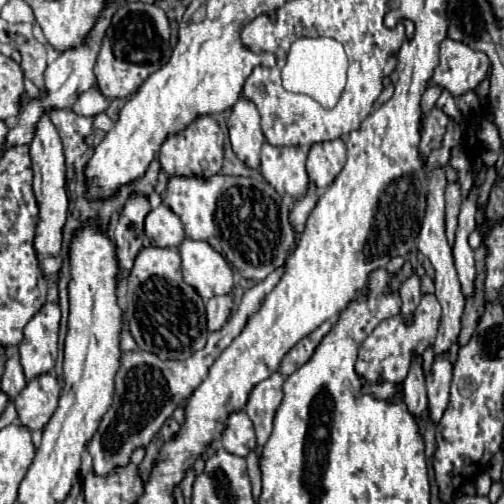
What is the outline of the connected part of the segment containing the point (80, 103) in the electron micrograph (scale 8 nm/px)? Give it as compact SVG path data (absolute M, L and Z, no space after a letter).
M89 89L87 93L81 93L79 99L73 105L73 111L81 117L93 117L103 113L109 107L109 101L95 89Z

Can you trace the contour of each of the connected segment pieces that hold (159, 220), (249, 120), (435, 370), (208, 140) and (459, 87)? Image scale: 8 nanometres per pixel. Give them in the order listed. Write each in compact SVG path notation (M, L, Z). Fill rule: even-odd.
M161 205L153 209L145 219L145 235L151 239L153 247L179 247L185 239L183 225L179 217L167 207Z
M241 97L233 105L231 117L227 119L227 127L229 127L231 147L239 157L239 161L243 161L243 165L249 169L259 169L261 163L259 155L265 137L259 127L259 113L255 105L251 105L251 101Z
M443 353L443 357L435 357L431 373L427 375L427 399L429 399L429 413L433 423L439 423L439 419L443 417L449 405L451 369L453 365L449 363L447 353Z
M211 115L199 117L183 133L167 137L167 141L161 145L161 151L157 153L157 159L169 177L185 175L185 177L209 179L211 175L219 173L223 167L223 133L217 121Z
M453 39L443 41L439 55L441 61L435 69L433 81L447 89L453 97L475 91L491 67L485 53L473 51L469 45Z

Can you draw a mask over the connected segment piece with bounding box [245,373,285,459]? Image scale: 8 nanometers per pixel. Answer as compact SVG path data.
M273 373L267 381L261 381L251 391L251 397L245 405L245 413L255 425L255 433L257 433L255 453L259 459L263 455L263 445L271 435L275 413L283 401L283 383L285 383L285 377L281 373Z

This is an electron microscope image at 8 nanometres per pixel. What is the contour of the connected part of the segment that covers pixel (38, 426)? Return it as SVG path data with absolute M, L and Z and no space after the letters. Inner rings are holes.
M51 373L27 383L27 387L15 399L19 421L31 431L43 431L57 409L59 395L61 385Z

